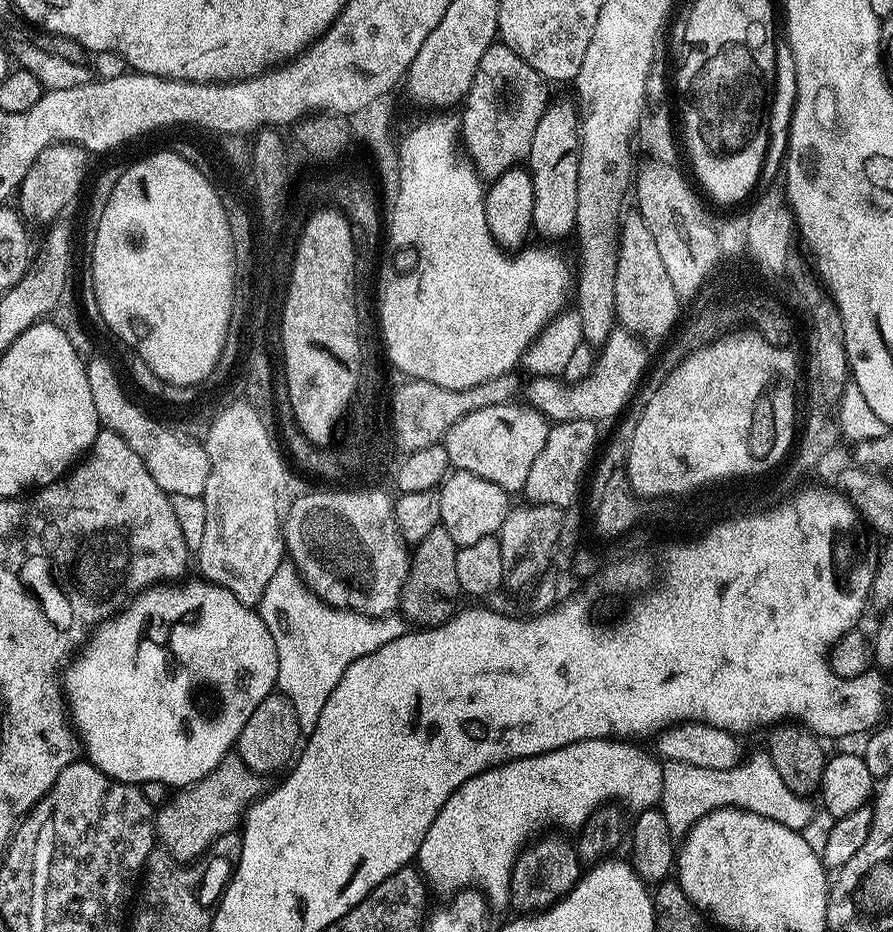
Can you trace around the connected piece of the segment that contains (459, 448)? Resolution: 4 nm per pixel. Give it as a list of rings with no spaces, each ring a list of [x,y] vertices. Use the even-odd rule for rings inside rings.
[[[504,404],[485,406],[480,410],[468,413],[450,426],[442,441],[448,463],[457,472],[478,474],[478,478],[486,478],[486,482],[494,482],[494,486],[502,486],[509,494],[519,493],[526,486],[530,465],[534,460],[532,452],[518,444],[514,430],[506,430],[506,422],[510,420],[510,410],[504,410]]]

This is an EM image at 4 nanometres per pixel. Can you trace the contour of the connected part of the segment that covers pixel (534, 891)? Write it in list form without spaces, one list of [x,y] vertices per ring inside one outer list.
[[[544,836],[524,844],[510,874],[509,905],[520,914],[543,911],[556,901],[563,899],[582,875],[582,861],[577,855],[573,841],[564,836]]]

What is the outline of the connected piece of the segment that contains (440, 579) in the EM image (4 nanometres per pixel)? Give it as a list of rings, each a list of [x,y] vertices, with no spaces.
[[[443,526],[430,530],[430,534],[426,534],[426,538],[415,545],[411,555],[411,568],[398,607],[409,621],[412,619],[416,623],[413,625],[437,626],[448,620],[456,610],[456,599],[461,599],[462,596],[458,586],[456,549],[454,538],[450,538]]]

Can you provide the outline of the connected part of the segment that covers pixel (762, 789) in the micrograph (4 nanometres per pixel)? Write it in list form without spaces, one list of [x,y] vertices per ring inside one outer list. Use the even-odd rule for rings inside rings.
[[[760,750],[749,760],[741,759],[733,768],[726,770],[665,763],[662,770],[662,798],[658,807],[670,826],[670,834],[674,838],[683,838],[700,819],[719,808],[740,808],[743,812],[770,818],[787,828],[804,830],[812,820],[810,800],[790,790],[775,769],[767,751]]]

